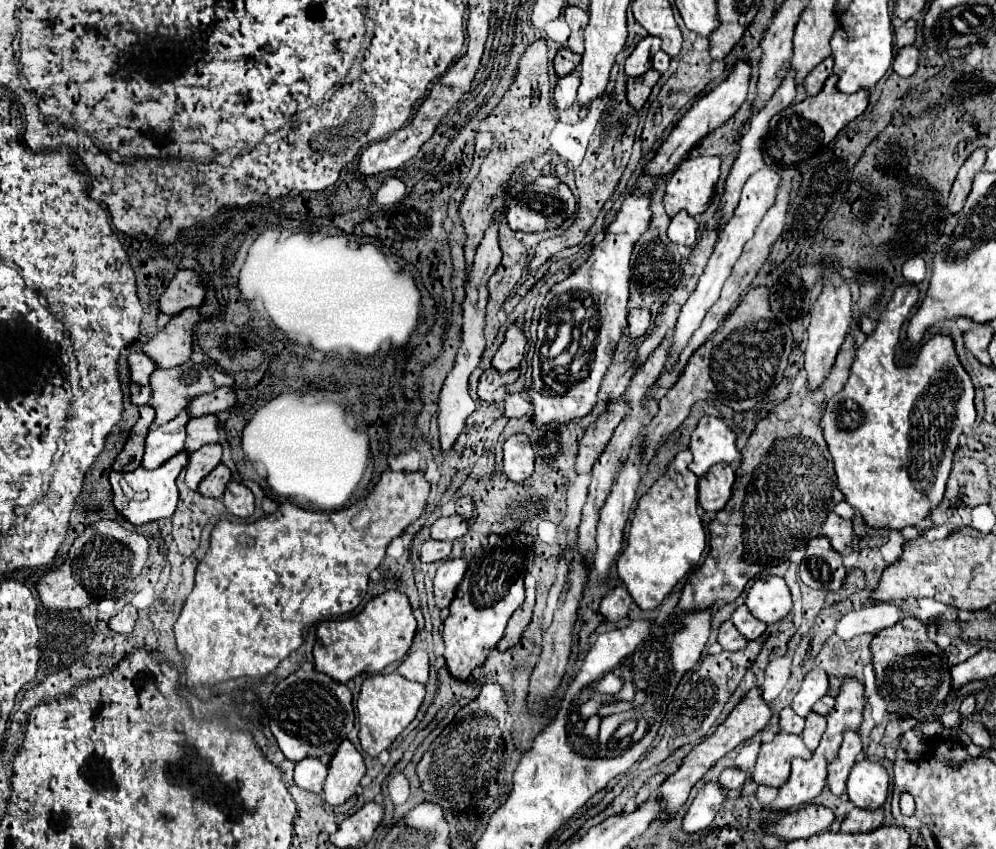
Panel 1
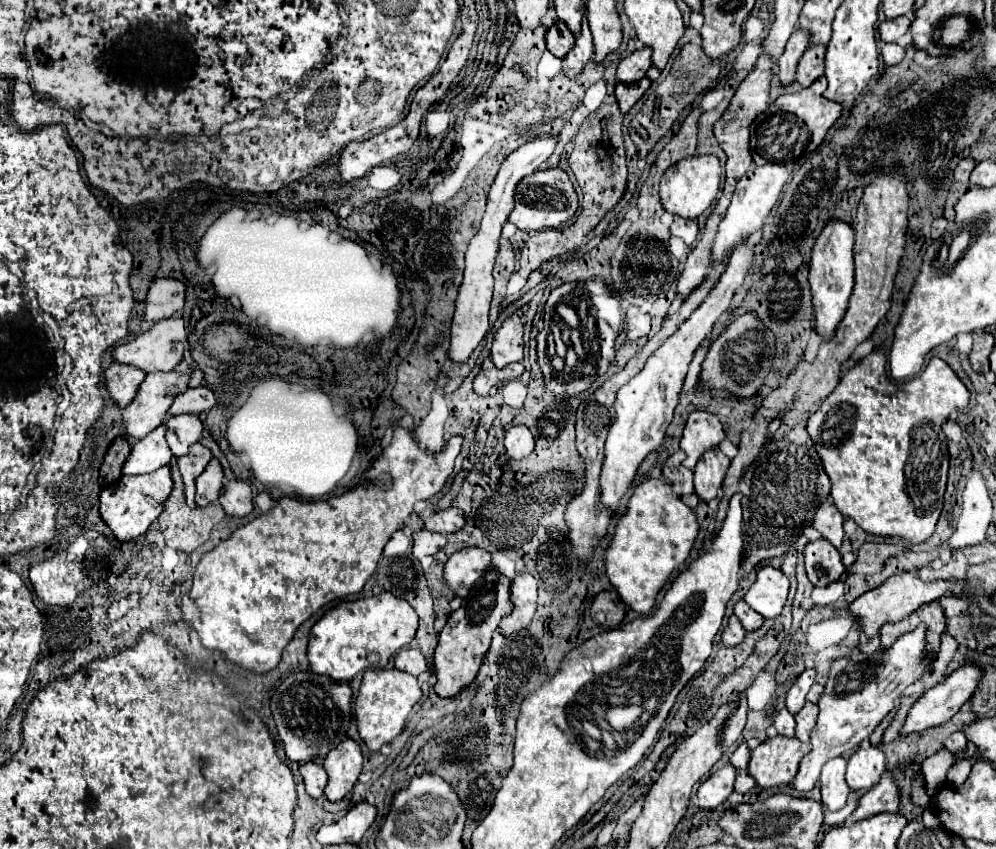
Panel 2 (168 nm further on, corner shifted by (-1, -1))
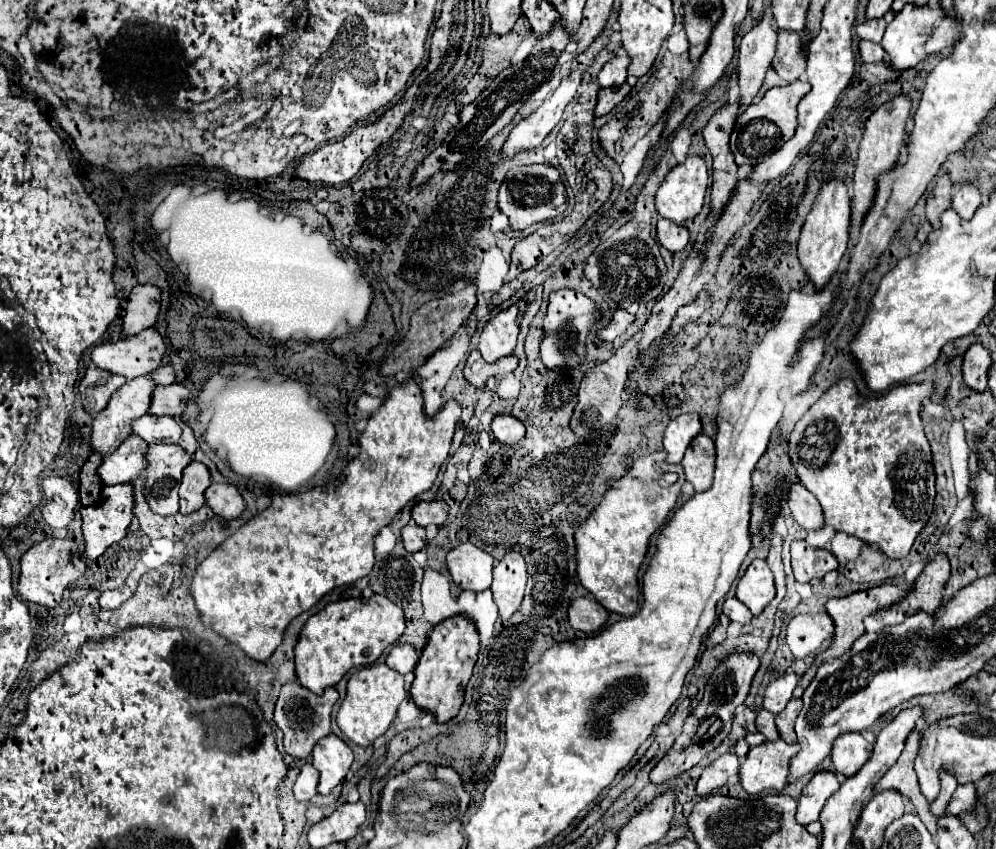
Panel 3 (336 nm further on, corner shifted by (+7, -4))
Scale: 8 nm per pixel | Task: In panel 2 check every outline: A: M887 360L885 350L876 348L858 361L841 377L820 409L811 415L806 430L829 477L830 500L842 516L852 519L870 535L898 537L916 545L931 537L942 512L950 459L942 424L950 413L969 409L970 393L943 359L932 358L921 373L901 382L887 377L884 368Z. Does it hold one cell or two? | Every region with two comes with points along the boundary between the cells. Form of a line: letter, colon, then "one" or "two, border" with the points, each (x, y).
A: one

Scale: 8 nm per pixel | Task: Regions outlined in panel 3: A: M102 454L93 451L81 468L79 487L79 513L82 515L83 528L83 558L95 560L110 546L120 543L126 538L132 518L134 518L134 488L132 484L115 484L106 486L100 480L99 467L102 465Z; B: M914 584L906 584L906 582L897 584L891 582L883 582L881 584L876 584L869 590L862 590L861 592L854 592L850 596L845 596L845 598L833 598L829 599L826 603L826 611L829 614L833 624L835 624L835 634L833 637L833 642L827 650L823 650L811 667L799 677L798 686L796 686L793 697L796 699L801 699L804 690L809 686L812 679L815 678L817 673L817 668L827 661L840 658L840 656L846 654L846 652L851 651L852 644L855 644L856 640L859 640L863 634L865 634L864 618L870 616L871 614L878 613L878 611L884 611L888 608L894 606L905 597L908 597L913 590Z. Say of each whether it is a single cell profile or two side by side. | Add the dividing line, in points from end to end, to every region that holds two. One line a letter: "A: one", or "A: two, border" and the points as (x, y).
A: two, border (104, 484), (101, 487), (100, 495), (93, 503), (80, 507)
B: one

